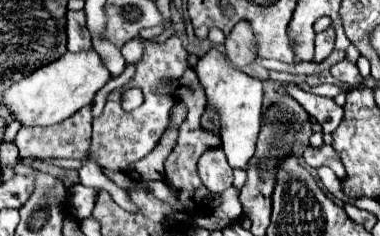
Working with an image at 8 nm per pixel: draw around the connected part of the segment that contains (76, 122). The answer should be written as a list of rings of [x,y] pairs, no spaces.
[[[82,107],[70,119],[50,125],[50,127],[20,127],[16,135],[16,147],[22,159],[86,159],[92,135],[92,107]]]

